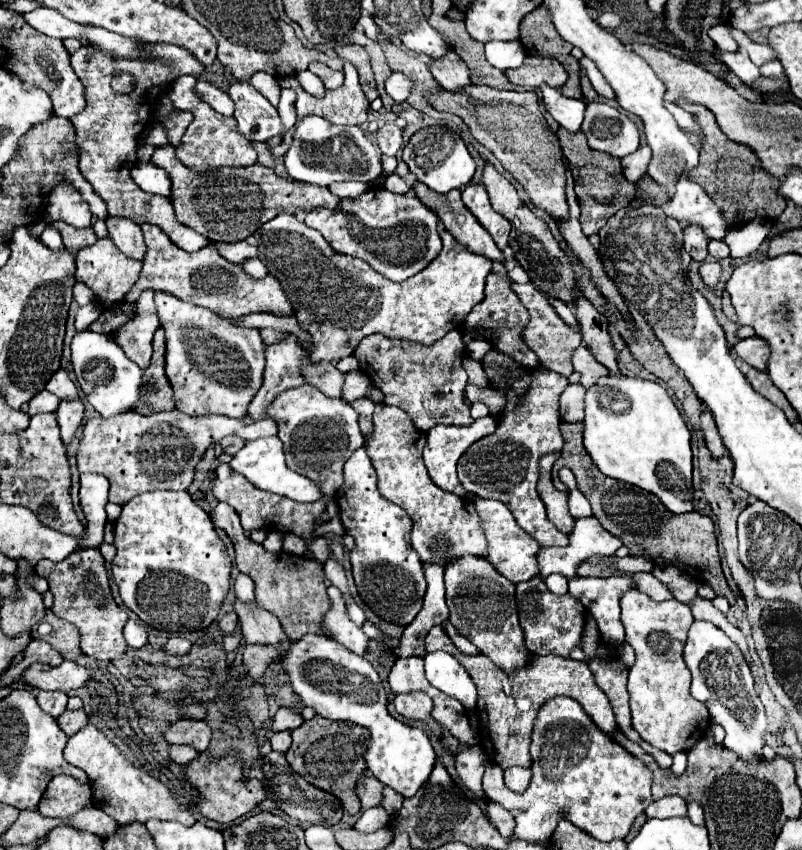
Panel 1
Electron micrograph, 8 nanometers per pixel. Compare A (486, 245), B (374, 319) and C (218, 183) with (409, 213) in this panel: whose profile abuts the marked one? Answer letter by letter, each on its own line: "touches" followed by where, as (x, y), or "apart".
A: touches (427, 207)
B: touches (366, 261)
C: touches (326, 207)

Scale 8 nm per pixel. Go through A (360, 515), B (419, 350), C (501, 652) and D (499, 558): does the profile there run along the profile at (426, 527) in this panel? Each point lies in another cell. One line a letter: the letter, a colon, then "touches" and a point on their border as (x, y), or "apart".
A: touches (393, 503)
B: touches (407, 415)
C: touches (462, 555)
D: touches (481, 527)

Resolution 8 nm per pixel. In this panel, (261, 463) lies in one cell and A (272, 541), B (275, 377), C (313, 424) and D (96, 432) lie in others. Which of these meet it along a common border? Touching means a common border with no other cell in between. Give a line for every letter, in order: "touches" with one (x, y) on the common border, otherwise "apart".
A: apart
B: apart
C: touches (296, 471)
D: touches (262, 436)

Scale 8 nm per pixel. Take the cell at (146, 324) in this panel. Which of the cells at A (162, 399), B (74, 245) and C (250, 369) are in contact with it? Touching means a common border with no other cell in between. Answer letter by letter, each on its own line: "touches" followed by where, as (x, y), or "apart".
A: touches (152, 348)
B: apart
C: touches (156, 310)

